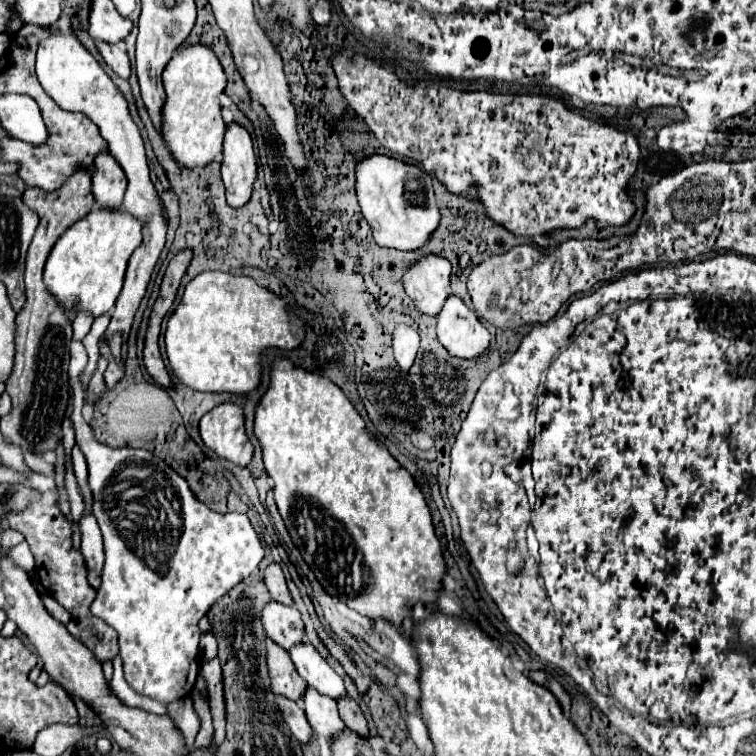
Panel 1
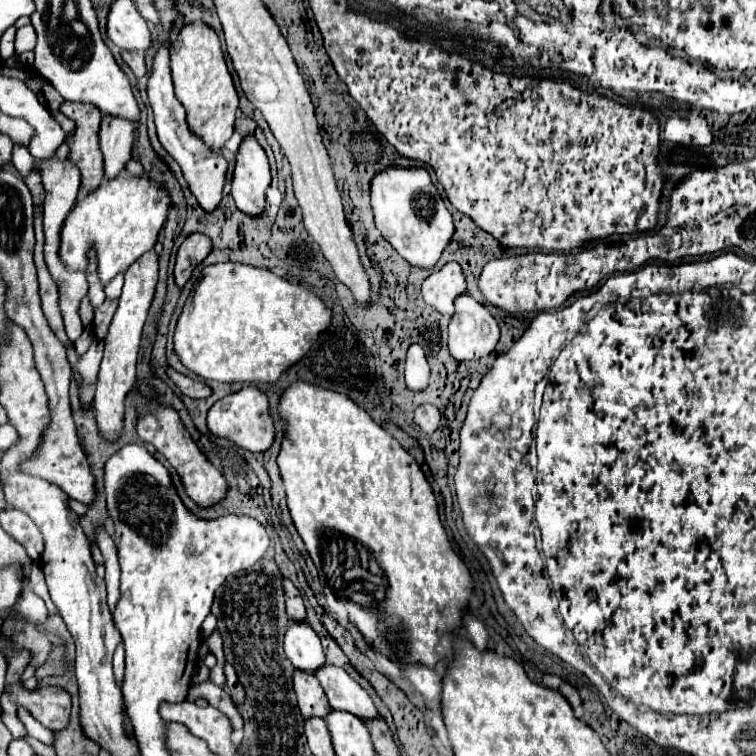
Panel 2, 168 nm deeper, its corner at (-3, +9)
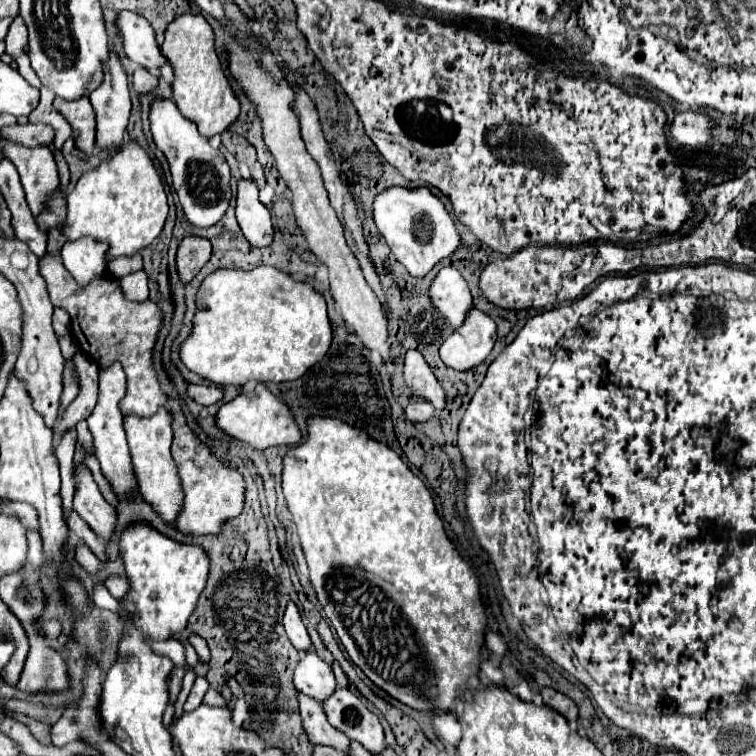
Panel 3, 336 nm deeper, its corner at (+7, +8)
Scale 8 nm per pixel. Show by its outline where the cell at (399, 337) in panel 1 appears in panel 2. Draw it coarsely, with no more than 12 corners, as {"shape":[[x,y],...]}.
{"shape":[[420,344],[406,354],[406,386],[422,390],[430,368]]}

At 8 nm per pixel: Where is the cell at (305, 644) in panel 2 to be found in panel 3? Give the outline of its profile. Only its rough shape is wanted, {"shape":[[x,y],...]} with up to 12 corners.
{"shape":[[316,651],[302,653],[294,685],[324,703],[336,679]]}

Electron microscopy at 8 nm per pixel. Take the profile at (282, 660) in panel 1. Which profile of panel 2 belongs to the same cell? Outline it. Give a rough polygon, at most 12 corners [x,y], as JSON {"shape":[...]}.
{"shape":[[294,670],[292,684],[302,716],[330,710],[318,680]]}

